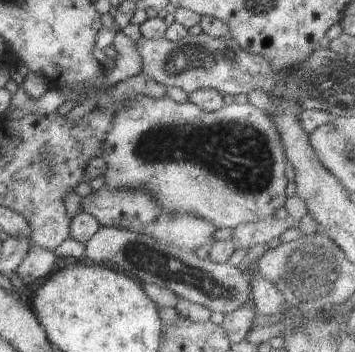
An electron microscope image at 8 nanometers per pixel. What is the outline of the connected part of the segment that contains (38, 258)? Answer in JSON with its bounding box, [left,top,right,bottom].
[16,246,57,285]

